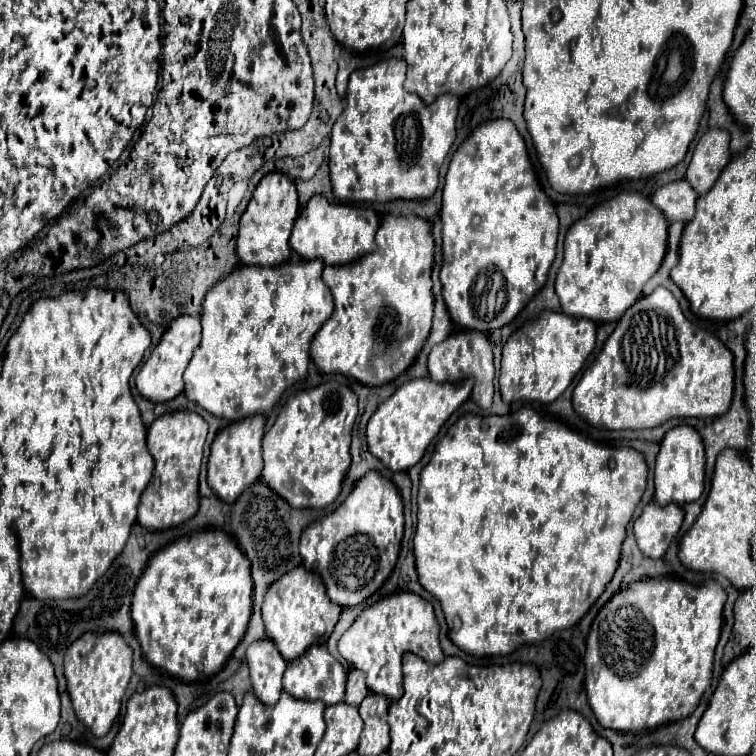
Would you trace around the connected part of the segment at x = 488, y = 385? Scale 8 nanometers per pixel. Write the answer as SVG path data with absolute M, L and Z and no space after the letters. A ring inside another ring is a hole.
M456 330L448 340L436 344L432 352L428 354L428 372L432 380L438 382L456 382L462 378L472 378L474 384L474 402L482 408L488 410L492 404L492 394L494 394L494 354L492 354L492 344L484 332L476 330Z

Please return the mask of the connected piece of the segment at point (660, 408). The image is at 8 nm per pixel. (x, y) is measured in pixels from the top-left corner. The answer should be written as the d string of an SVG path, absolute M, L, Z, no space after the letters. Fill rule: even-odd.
M658 286L650 296L642 296L632 308L626 310L626 314L620 318L616 330L610 334L610 338L606 340L604 348L600 350L600 354L596 356L596 360L586 368L586 372L582 374L582 380L576 384L574 388L574 394L572 394L572 404L574 404L574 410L584 418L588 420L592 426L596 428L608 428L608 430L620 430L620 428L654 428L654 426L660 426L664 424L666 420L670 418L714 418L714 416L722 416L728 408L730 408L730 402L732 402L732 394L734 394L734 372L732 372L732 352L722 344L718 342L716 338L708 336L704 330L694 330L694 326L684 318L682 310L680 310L680 304L678 300L672 296L670 290Z

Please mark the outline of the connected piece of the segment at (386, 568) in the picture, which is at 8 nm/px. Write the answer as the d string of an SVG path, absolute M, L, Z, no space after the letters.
M366 472L348 498L326 518L312 522L300 538L302 564L316 570L332 602L350 608L372 596L394 570L404 534L404 504L398 488L380 472Z

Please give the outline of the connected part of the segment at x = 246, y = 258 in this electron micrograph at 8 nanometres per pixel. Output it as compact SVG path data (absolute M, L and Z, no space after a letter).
M282 172L266 174L256 186L252 200L248 202L248 208L240 218L236 252L242 264L272 266L272 264L282 264L284 260L288 260L292 252L288 244L290 230L294 226L298 212L300 212L300 204L298 204L298 192L296 192L294 180Z

